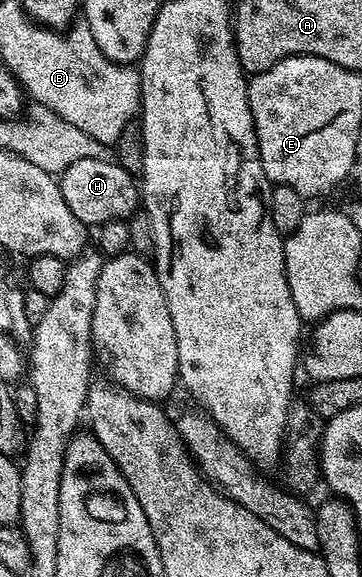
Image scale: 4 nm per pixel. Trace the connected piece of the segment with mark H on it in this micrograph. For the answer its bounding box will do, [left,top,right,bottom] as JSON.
[59,159,138,225]

